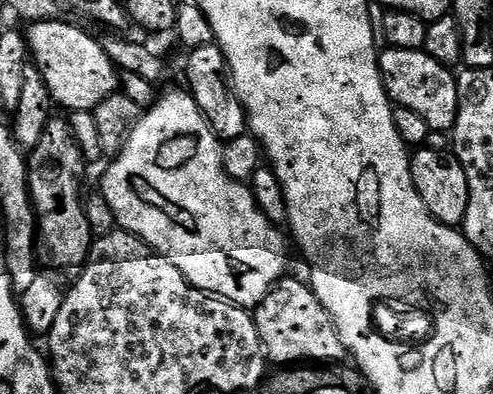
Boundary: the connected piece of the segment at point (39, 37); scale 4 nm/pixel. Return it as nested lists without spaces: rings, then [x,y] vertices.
[[[62,21],[35,22],[29,27],[28,41],[33,65],[44,76],[50,94],[59,107],[67,106],[70,112],[93,111],[100,100],[119,89],[119,71],[97,37],[94,39],[80,27]]]

